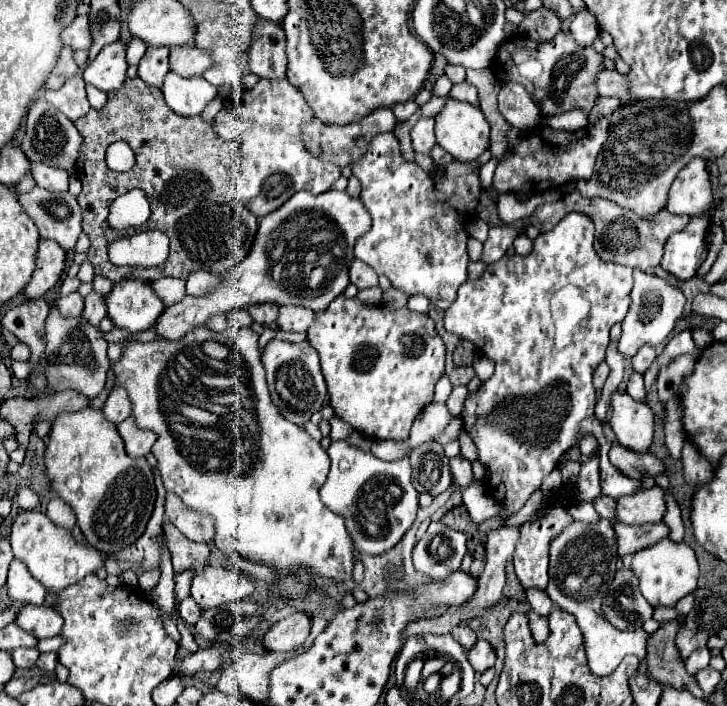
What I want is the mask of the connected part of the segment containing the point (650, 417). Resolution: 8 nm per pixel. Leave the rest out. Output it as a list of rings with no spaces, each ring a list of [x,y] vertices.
[[[612,392],[610,396],[610,426],[618,444],[634,452],[648,452],[654,436],[654,414],[644,402],[636,402],[626,392]]]

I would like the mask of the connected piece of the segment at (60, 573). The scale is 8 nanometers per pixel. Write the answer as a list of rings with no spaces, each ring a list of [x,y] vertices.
[[[22,512],[12,526],[12,552],[28,572],[46,588],[50,596],[58,596],[64,588],[82,582],[86,576],[96,574],[104,568],[100,554],[92,546],[80,546],[74,542],[72,534],[64,528],[58,528],[50,522],[46,514],[40,512]]]

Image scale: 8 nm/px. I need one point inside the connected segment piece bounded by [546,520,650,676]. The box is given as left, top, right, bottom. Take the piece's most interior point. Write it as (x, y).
(584, 559)

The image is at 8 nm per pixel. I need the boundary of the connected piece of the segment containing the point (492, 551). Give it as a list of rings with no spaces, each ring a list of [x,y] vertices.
[[[502,526],[500,530],[494,530],[486,536],[484,542],[486,568],[478,578],[478,590],[466,606],[458,608],[458,612],[464,618],[474,616],[476,610],[490,606],[502,598],[502,590],[506,586],[506,566],[514,556],[516,542],[518,542],[516,526]]]

